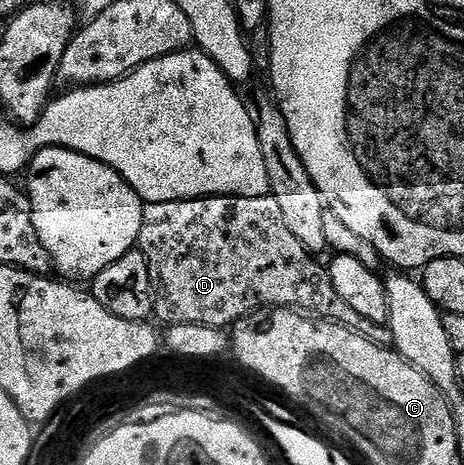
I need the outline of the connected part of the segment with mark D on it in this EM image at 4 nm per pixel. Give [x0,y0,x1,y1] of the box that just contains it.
[137,195,393,345]

